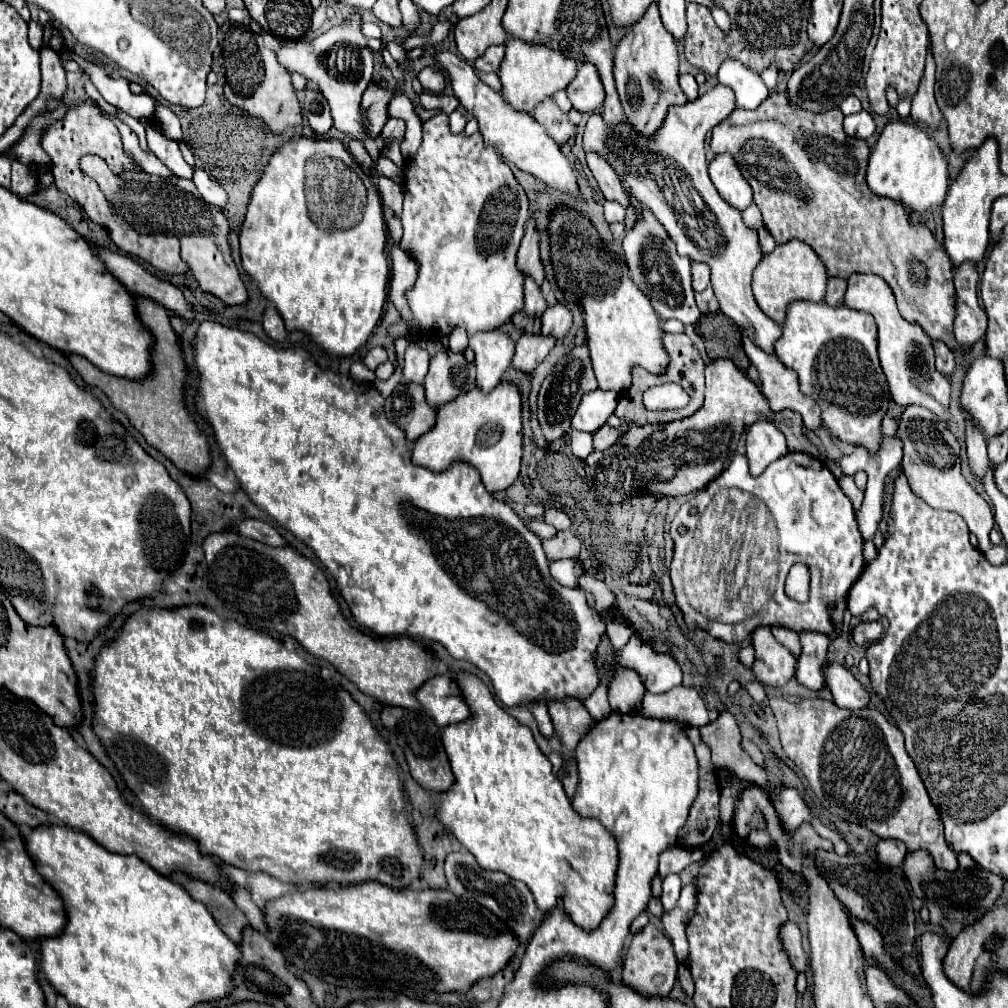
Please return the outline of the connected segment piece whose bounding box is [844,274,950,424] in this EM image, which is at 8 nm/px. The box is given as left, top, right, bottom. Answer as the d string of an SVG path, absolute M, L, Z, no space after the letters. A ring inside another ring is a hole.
M852 274L848 278L848 290L846 290L844 304L848 308L870 312L876 318L878 354L880 354L882 370L888 378L892 400L902 408L912 406L912 404L924 406L940 422L948 424L950 422L950 412L948 412L950 384L934 366L932 340L926 336L926 332L922 332L920 326L910 324L900 316L900 312L896 308L896 298L894 298L890 286L876 274Z

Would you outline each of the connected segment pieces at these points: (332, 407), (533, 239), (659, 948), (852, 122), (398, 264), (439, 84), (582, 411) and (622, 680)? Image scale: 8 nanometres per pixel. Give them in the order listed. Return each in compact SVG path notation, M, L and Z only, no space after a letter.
M202 322L196 338L194 356L200 370L200 392L196 404L206 416L206 420L214 426L218 446L228 466L236 472L242 490L250 496L254 504L266 510L274 520L278 520L278 524L282 524L286 530L290 530L296 538L300 538L314 550L324 568L338 582L338 588L350 604L350 610L358 624L370 628L380 636L408 634L440 642L452 658L466 660L480 668L484 674L488 674L488 678L494 684L494 692L500 698L500 702L504 702L504 706L522 706L526 702L536 704L564 698L576 698L584 702L586 696L590 696L590 692L598 688L600 676L596 668L596 650L606 630L604 616L588 606L584 590L560 586L550 576L550 560L544 554L542 540L526 526L526 522L510 508L508 502L496 500L494 494L490 494L484 488L480 472L474 466L470 466L468 462L452 462L448 470L442 472L432 472L424 466L416 466L410 460L412 450L408 446L406 434L386 420L384 398L376 394L376 386L356 382L350 376L336 374L332 370L322 370L304 348L276 350L274 346L262 342L250 332L226 328L216 322Z
M528 218L526 228L524 228L524 238L518 250L518 266L524 274L532 276L538 284L542 284L544 280L544 266L542 266L542 258L540 258L540 236L538 236L538 228L536 228L536 220Z
M648 924L644 930L632 936L632 942L622 962L622 980L628 986L648 996L668 996L668 992L676 982L676 972L678 972L678 960L674 956L672 942L654 924Z
M860 110L858 114L850 114L844 118L844 132L848 136L858 136L858 138L866 140L874 134L874 130L876 130L874 120L866 110Z
M394 242L388 244L388 256L390 256L390 262L392 262L390 300L392 300L394 308L400 312L402 320L414 320L414 316L410 316L410 308L406 304L406 292L414 286L414 280L416 280L416 264Z
M428 66L418 74L418 80L430 92L442 92L446 88L446 76L438 66Z
M598 388L598 390L584 394L584 398L572 418L572 428L594 434L614 414L616 404L618 404L616 392L604 392Z
M618 664L618 668L614 670L614 676L608 684L608 702L610 702L612 710L620 712L620 714L636 712L642 704L644 692L646 692L646 688L642 684L642 678L636 672L632 672L630 668L622 668Z

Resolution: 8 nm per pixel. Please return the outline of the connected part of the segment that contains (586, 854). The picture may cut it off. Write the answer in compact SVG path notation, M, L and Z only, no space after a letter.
M458 674L458 684L470 704L472 716L464 722L446 726L442 734L456 784L440 794L440 822L456 834L482 868L522 880L544 914L562 904L578 928L592 932L610 912L610 906L614 906L614 880L618 870L618 846L614 836L598 820L582 818L574 812L558 776L552 772L552 764L540 752L530 728L502 710L482 680L472 674Z

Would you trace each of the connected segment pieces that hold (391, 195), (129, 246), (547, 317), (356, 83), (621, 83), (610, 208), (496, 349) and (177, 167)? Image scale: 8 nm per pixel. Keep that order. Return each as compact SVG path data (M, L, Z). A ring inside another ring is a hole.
M382 176L378 179L377 188L383 205L390 207L394 214L400 217L404 199L402 187L392 179Z
M88 98L86 102L82 102L82 106L68 106L68 112L64 114L62 120L56 120L56 122L52 122L44 128L40 144L52 160L54 186L60 192L68 194L84 210L84 214L92 222L104 226L108 230L112 242L120 250L124 250L130 256L142 258L144 262L152 264L156 270L160 270L164 274L188 274L190 272L188 264L180 258L178 238L164 238L160 234L140 234L134 228L130 228L128 222L114 210L114 206L102 194L98 184L82 172L80 158L84 154L96 154L96 156L104 158L114 174L122 174L122 172L130 172L130 170L142 170L140 164L124 150L116 124L102 112L102 108L94 100Z
M556 302L554 306L548 306L542 314L542 334L552 334L556 338L562 338L572 326L572 312Z
M352 8L352 12L338 26L332 26L328 32L324 32L312 42L284 44L278 50L278 62L288 72L300 72L314 86L320 88L320 92L326 96L330 104L336 130L344 132L352 140L362 142L362 146L366 148L372 160L378 160L382 156L382 152L388 148L388 142L382 138L382 134L376 138L368 136L368 128L366 128L368 120L360 112L362 94L366 86L372 82L374 58L372 58L372 50L368 48L368 40L362 34L362 18L358 8Z
M652 4L646 14L632 26L616 52L614 52L614 78L618 96L624 108L626 122L640 136L654 136L666 118L670 104L686 104L688 98L678 86L678 48L666 28L660 24L656 4Z
M604 202L604 218L606 222L624 222L624 208L618 202Z
M502 330L476 332L470 336L470 348L476 354L476 386L490 392L500 380L514 356L514 340Z
M146 126L146 140L148 140L148 150L160 158L178 178L192 178L194 168L190 168L178 148L178 142L166 138L156 126Z

